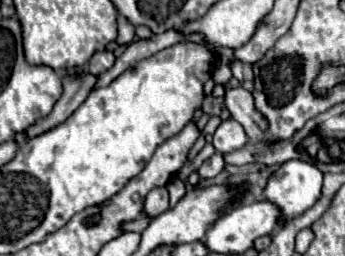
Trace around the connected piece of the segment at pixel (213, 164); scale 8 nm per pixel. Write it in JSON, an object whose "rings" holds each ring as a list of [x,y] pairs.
{"rings":[[[216,152],[214,156],[210,156],[208,160],[202,162],[202,166],[198,168],[198,174],[200,174],[200,178],[214,178],[214,176],[218,176],[224,170],[224,166],[226,166],[224,154]]]}

